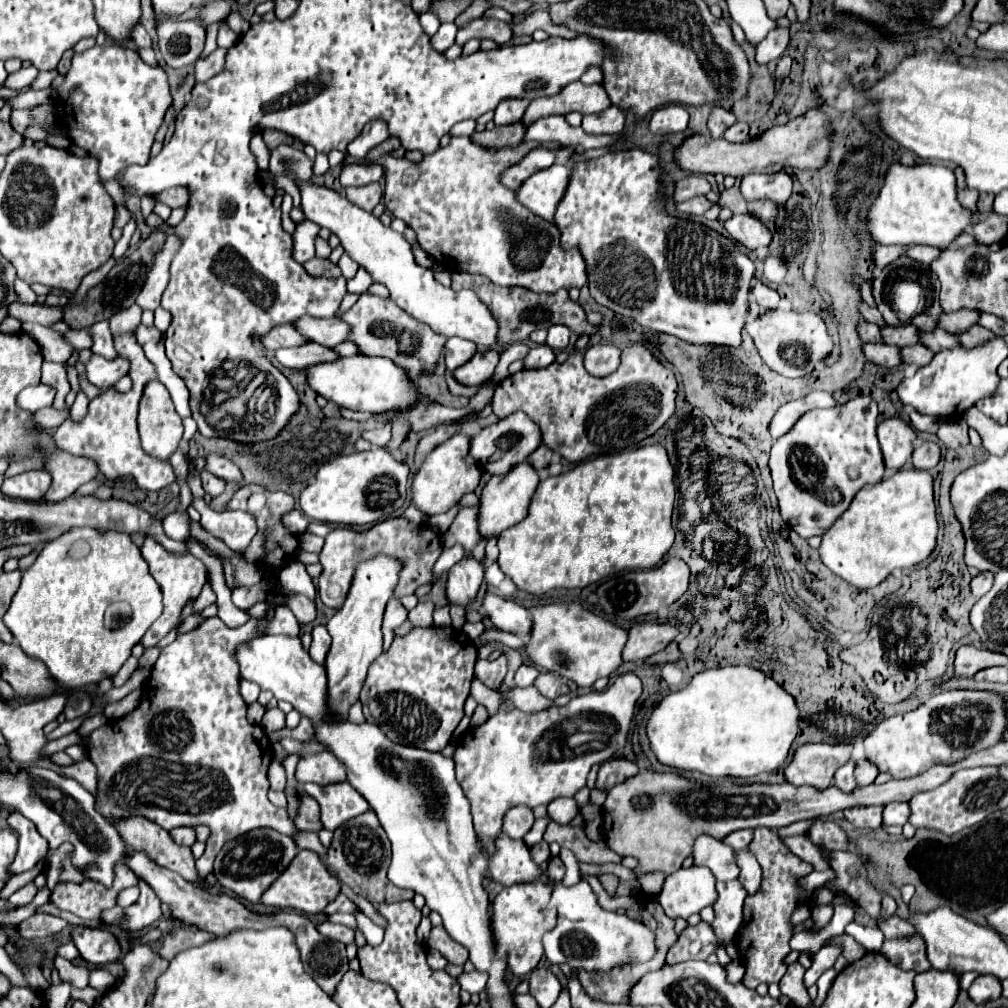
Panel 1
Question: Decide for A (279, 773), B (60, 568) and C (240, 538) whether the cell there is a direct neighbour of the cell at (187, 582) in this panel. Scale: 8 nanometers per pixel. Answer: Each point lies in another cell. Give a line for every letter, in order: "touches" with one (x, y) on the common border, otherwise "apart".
A: apart
B: touches (159, 588)
C: apart

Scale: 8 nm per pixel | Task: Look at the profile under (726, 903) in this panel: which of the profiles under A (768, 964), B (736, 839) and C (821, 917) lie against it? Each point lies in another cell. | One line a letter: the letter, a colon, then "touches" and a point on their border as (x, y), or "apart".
A: touches (741, 918)
B: apart
C: apart

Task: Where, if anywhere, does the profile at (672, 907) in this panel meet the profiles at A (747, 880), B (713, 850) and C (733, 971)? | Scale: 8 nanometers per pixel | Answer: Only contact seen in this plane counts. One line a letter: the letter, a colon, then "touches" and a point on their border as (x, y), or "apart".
A: apart
B: touches (709, 870)
C: apart

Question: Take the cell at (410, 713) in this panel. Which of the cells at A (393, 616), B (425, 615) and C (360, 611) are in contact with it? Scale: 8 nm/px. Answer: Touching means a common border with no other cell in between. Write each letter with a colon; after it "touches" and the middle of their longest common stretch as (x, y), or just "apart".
A: touches (389, 645)
B: touches (422, 627)
C: touches (366, 674)

